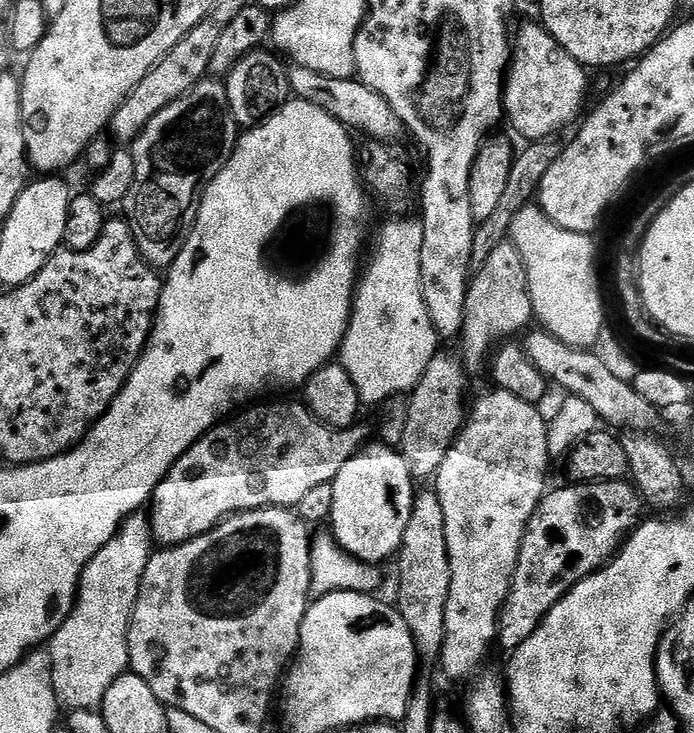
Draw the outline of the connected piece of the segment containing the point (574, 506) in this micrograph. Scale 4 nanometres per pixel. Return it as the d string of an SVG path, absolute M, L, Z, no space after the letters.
M627 479L572 482L569 485L569 488L560 488L557 492L549 491L534 510L528 523L528 529L520 547L516 573L496 627L495 647L505 648L505 653L515 652L518 646L522 646L522 642L526 642L526 638L530 638L530 634L534 634L536 627L544 620L544 615L571 590L573 584L577 584L590 573L603 568L620 551L620 546L627 540L629 532L642 519L641 493L635 483Z

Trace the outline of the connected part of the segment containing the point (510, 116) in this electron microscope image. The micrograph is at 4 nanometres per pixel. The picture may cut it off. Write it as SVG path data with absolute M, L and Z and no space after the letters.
M535 23L524 24L520 33L515 33L512 62L504 85L507 123L512 123L513 130L528 142L556 138L563 128L581 119L588 100L590 76L589 69L570 58L564 47L544 29L543 23Z

